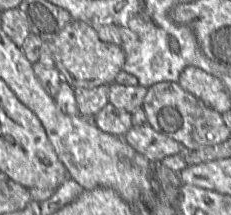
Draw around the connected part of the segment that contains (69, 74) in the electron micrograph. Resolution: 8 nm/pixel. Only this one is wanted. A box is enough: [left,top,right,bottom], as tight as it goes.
[45,20,126,88]

